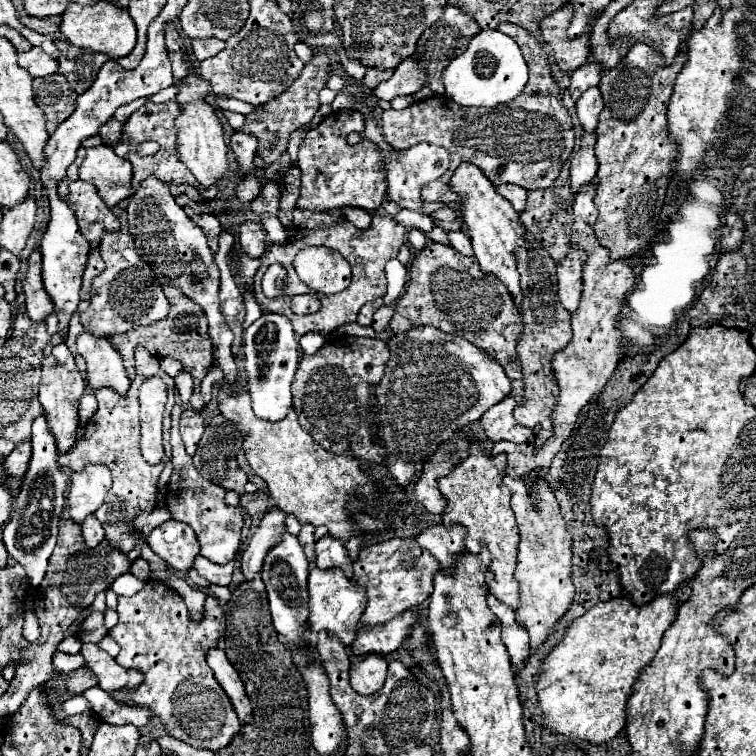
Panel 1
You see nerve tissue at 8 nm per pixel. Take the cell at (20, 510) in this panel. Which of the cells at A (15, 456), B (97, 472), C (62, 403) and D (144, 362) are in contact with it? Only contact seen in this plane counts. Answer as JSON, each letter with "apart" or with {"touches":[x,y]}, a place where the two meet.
{"A":{"touches":[29,458]},"B":{"touches":[66,490]},"C":{"touches":[53,434]},"D":{"touches":[59,462]}}

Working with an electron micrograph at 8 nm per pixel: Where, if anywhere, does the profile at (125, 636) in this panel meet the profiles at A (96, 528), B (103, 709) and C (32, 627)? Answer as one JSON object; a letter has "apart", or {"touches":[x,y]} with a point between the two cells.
{"A":"apart","B":{"touches":[140,706]},"C":"apart"}

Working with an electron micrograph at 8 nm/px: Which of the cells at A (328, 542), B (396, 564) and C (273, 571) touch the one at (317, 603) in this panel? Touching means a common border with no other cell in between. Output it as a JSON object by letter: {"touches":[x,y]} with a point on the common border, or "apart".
{"A":{"touches":[333,567]},"B":{"touches":[366,600]},"C":{"touches":[307,600]}}

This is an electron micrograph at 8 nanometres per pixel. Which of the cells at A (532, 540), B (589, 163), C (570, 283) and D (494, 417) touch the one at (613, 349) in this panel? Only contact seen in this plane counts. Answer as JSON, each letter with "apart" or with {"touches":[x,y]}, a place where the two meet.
{"A":{"touches":[513,477]},"B":{"touches":[583,186]},"C":{"touches":[581,276]},"D":{"touches":[512,441]}}

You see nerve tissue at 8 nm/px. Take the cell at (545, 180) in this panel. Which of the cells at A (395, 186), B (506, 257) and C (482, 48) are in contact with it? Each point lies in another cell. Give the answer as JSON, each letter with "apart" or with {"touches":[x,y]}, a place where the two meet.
{"A":{"touches":[435,145]},"B":{"touches":[452,173]},"C":{"touches":[454,101]}}

